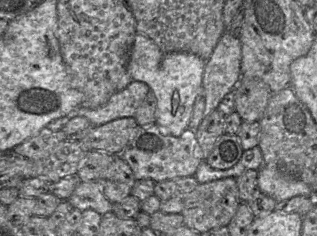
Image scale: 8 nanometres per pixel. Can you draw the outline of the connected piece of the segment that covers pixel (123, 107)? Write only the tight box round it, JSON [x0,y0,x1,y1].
[76,80,150,126]

